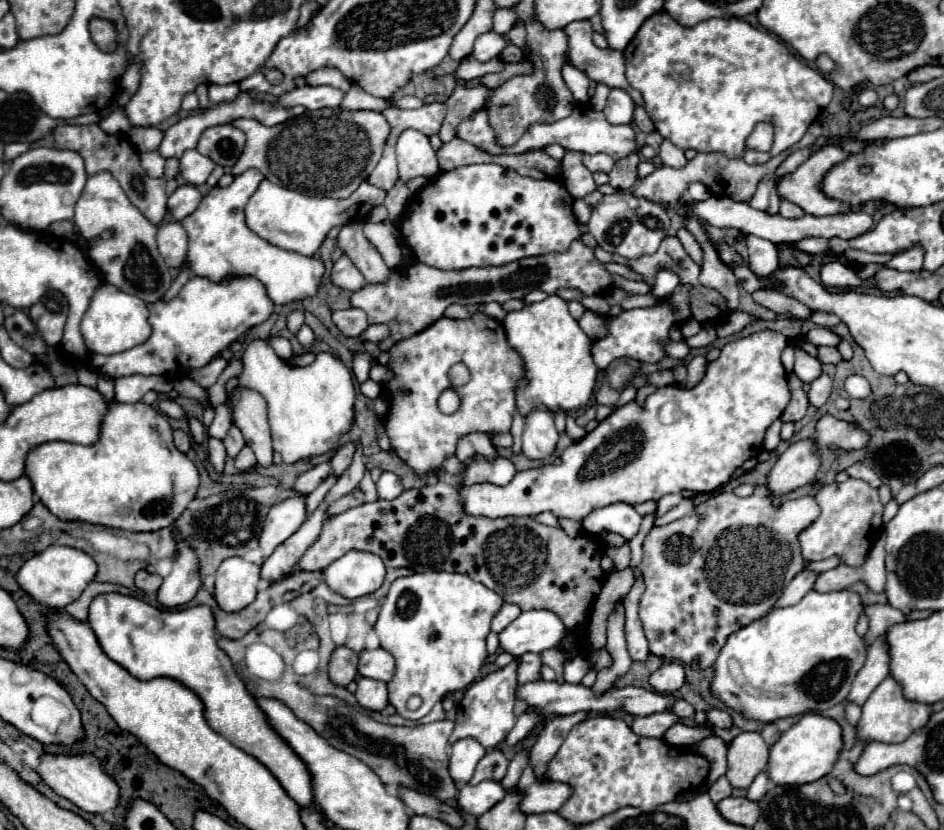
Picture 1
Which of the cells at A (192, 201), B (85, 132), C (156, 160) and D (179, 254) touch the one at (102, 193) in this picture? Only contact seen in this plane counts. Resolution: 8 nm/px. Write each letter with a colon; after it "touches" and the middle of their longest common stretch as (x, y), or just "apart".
A: apart
B: touches (125, 195)
C: apart
D: touches (159, 252)

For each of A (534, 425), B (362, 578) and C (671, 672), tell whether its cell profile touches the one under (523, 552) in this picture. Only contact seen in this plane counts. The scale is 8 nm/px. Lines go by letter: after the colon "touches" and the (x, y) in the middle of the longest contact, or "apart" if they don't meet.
A: apart
B: touches (356, 550)
C: apart

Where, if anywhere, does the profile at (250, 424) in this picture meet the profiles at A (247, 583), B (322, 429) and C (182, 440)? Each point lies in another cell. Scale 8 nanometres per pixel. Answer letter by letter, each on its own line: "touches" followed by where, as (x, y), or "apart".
A: apart
B: touches (267, 411)
C: apart

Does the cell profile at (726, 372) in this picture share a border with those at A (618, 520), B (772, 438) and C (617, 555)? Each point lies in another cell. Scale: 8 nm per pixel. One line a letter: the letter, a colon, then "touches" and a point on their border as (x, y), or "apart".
A: touches (604, 506)
B: touches (766, 431)
C: apart

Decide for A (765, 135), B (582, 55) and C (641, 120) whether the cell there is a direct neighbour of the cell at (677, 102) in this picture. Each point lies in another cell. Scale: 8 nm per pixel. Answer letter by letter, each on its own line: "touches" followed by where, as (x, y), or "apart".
A: touches (753, 130)
B: touches (625, 67)
C: touches (649, 117)

